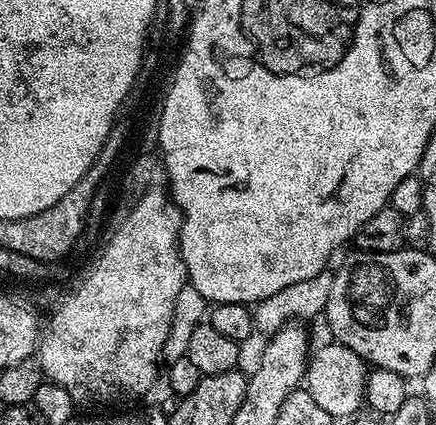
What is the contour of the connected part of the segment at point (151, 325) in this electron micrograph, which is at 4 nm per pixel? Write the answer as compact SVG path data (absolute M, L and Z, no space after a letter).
M151 193L140 202L139 209L135 210L135 214L128 218L126 226L119 228L120 233L115 241L111 243L110 249L103 257L103 263L100 263L98 270L92 274L90 282L83 291L74 291L68 293L62 299L63 309L60 310L57 318L48 317L45 322L45 329L42 331L37 347L37 365L43 371L43 377L46 381L55 382L61 388L65 388L65 392L69 392L69 396L77 404L83 402L123 402L126 398L139 398L151 385L155 382L155 377L159 374L159 362L163 358L163 349L165 348L165 340L169 336L169 328L173 320L173 304L177 300L177 292L181 292L181 288L188 285L187 269L183 263L183 255L179 253L179 229L182 224L182 214L179 206L172 200L170 193L162 195L159 193Z

